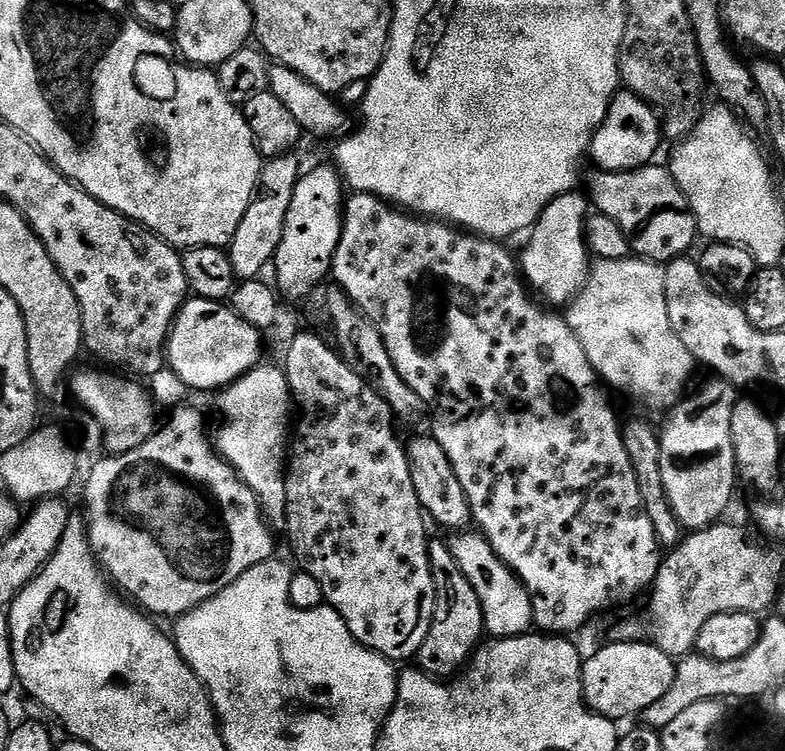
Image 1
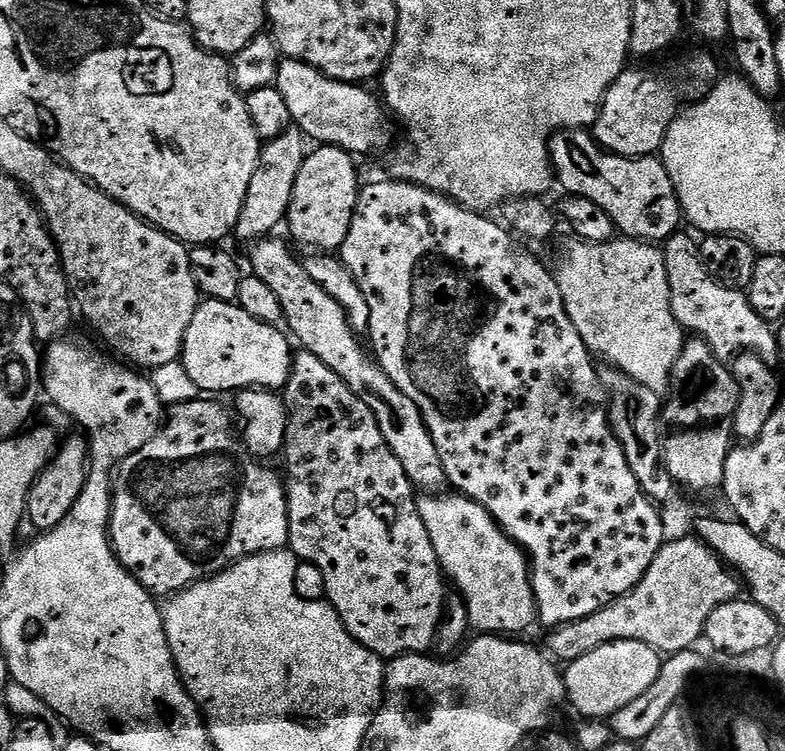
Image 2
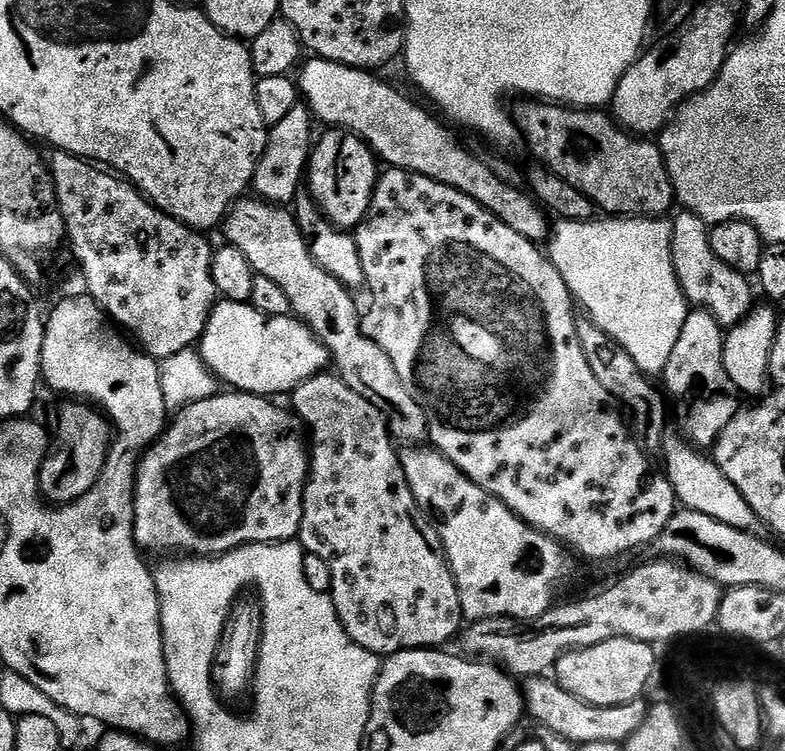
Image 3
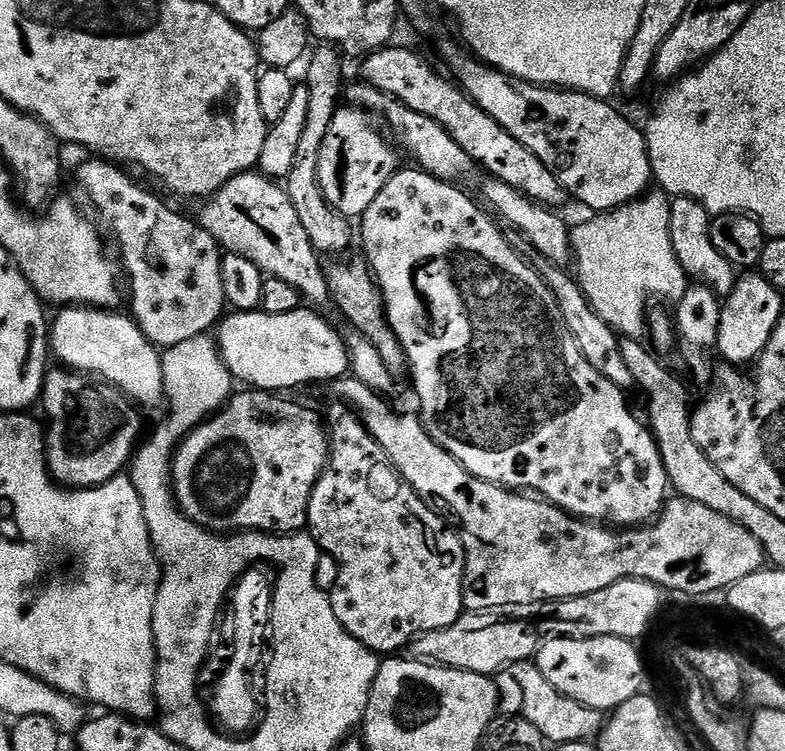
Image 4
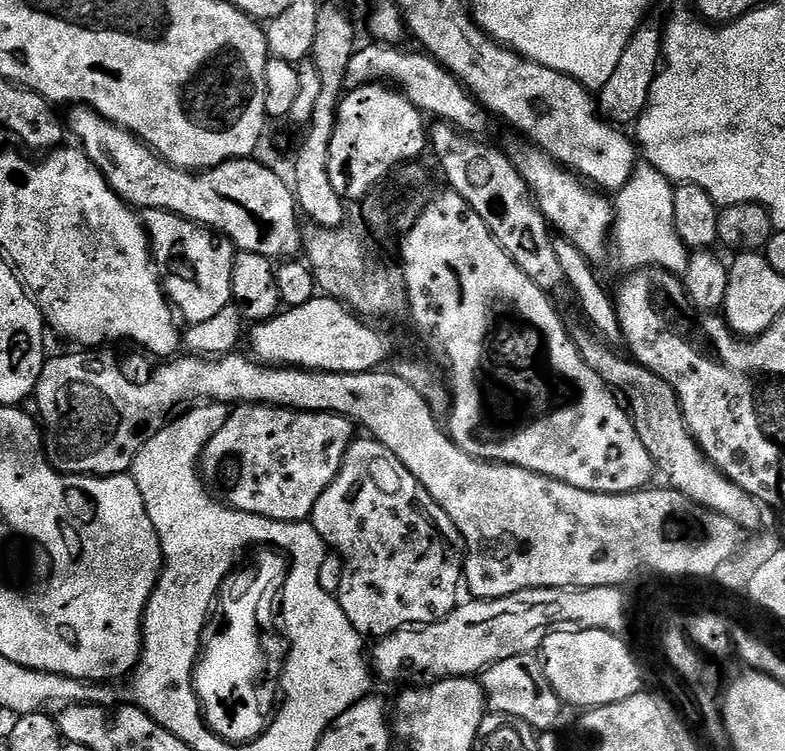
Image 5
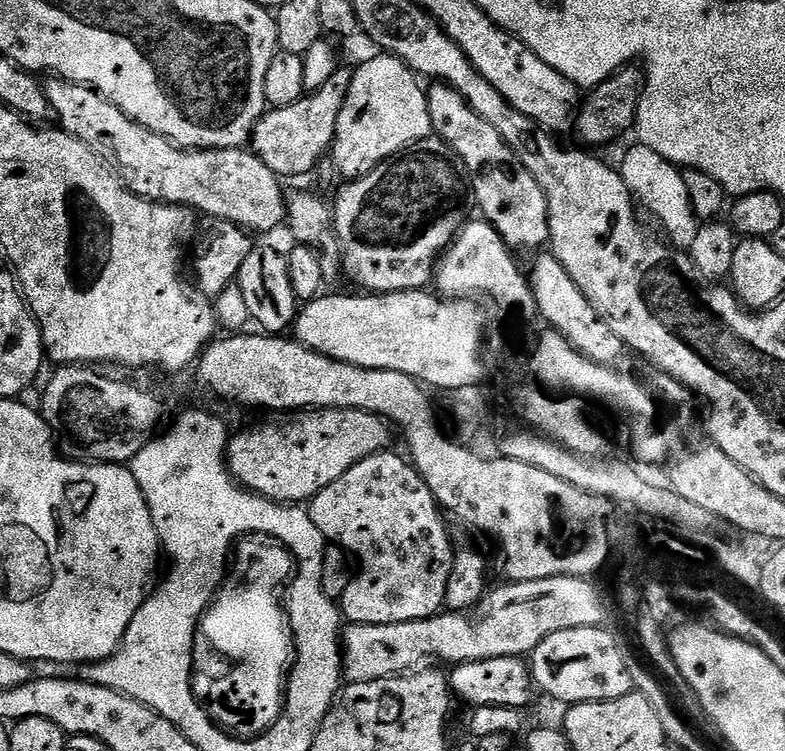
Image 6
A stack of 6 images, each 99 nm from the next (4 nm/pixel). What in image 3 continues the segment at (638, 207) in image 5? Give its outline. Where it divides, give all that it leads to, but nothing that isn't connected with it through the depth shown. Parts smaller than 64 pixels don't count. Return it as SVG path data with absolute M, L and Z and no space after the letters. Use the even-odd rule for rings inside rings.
M634 216L631 218L593 218L590 220L557 219L551 225L546 241L546 255L553 266L562 274L562 282L570 290L573 301L585 308L587 319L592 320L634 362L641 372L649 377L661 375L670 362L670 354L678 343L678 334L682 334L682 325L686 322L690 305L678 286L674 274L672 257L672 221L668 218L649 218Z

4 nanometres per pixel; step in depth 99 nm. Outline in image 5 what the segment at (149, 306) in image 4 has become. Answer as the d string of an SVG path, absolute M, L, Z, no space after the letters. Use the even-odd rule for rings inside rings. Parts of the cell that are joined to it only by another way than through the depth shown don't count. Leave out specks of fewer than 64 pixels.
M160 208L147 209L142 219L148 233L152 259L157 272L160 273L164 295L168 297L168 302L178 313L179 319L185 320L185 325L206 322L206 318L214 318L218 310L227 308L233 303L232 275L238 249L225 236L213 232L210 228L198 226L194 221L176 216L172 212L164 212Z

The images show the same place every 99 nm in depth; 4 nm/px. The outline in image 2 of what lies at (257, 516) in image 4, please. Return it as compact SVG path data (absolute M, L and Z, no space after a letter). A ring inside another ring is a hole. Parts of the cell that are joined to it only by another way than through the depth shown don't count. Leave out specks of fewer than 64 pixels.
M197 398L171 405L160 431L123 463L124 492L117 491L112 499L110 535L116 556L157 598L171 598L189 584L209 580L247 556L288 548L290 517L285 481L280 481L274 469L256 464L260 463L257 457L239 439L228 436L233 413L212 400Z

